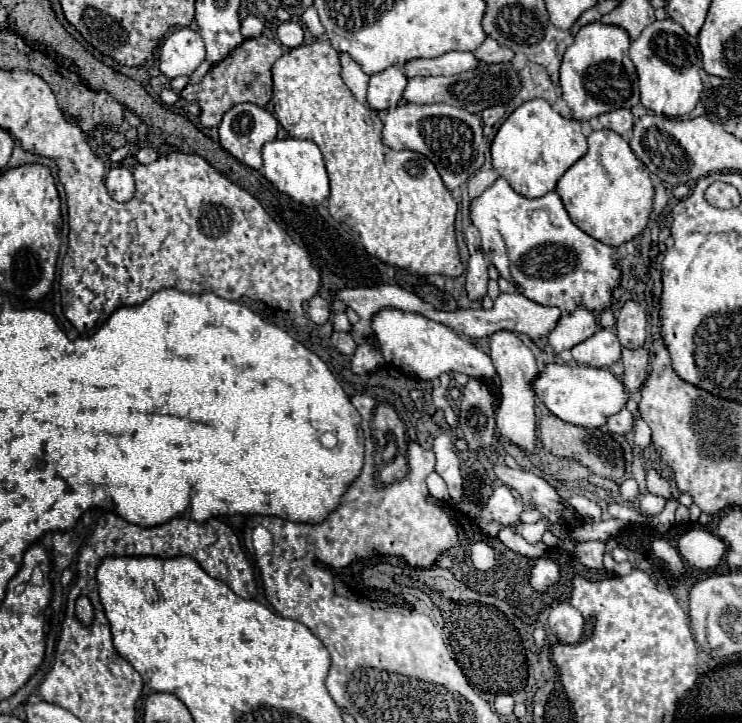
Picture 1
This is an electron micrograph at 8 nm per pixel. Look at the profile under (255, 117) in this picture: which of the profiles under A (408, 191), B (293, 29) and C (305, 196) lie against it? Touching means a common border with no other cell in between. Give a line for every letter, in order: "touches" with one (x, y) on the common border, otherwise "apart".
A: touches (276, 118)
B: apart
C: touches (261, 151)

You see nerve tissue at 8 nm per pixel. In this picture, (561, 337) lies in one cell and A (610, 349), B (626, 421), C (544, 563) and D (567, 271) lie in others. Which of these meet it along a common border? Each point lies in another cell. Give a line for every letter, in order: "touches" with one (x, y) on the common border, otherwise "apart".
A: touches (585, 338)
B: apart
C: apart
D: touches (581, 305)

